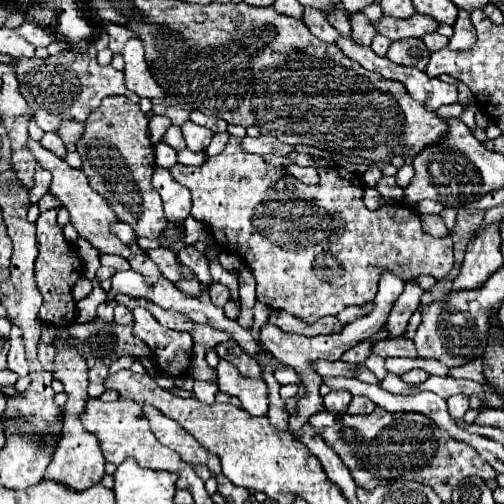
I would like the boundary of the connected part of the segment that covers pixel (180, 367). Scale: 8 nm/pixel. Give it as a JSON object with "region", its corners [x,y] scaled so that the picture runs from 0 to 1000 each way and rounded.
{"region":[[[266,611],[266,667],[286,675],[325,746],[365,746],[381,706],[381,667],[321,647],[290,611]]]}

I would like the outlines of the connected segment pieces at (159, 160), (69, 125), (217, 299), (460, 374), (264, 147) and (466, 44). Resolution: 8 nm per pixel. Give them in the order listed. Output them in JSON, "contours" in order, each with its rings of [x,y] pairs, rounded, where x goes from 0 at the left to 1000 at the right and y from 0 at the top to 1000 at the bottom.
{"contours":[[[[313,282],[306,290],[306,302],[310,302],[310,325],[321,329],[321,333],[341,333],[353,321],[349,317],[349,302],[333,286],[325,286],[325,282]]],[[[123,242],[115,266],[119,266],[119,274],[123,274],[131,286],[139,286],[139,282],[151,286],[151,282],[163,274],[163,266],[167,266],[167,250],[155,246],[155,242]]],[[[425,563],[421,571],[417,571],[417,591],[421,591],[421,603],[433,603],[437,611],[452,599],[452,591],[456,591],[456,579],[452,579],[452,571],[440,563]]],[[[956,710],[948,714],[933,714],[929,722],[913,726],[913,730],[897,730],[893,746],[901,750],[921,750],[921,754],[940,754],[940,758],[960,758],[960,742],[956,742]]],[[[518,268],[516,274],[496,274],[496,270],[480,274],[480,298],[496,302],[496,306],[512,306],[512,310],[528,310],[528,306],[571,310],[583,294],[575,286],[548,278],[544,270]]],[[[913,20],[909,40],[901,48],[901,71],[893,75],[893,99],[929,99],[944,83],[944,60],[933,44],[933,28]]]]}

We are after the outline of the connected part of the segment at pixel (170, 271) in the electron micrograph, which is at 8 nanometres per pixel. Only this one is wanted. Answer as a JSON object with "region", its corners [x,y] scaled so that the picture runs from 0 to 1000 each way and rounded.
{"region":[[[313,492],[313,496],[294,496],[294,508],[313,524],[317,540],[337,556],[353,560],[361,552],[361,536],[349,524],[349,500],[337,492]]]}

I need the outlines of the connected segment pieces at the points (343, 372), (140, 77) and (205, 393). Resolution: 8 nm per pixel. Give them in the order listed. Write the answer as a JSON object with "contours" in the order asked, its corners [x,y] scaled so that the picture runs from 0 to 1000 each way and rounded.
{"contours":[[[[631,714],[619,722],[619,728],[637,748],[706,748],[704,726],[677,714],[663,718]]],[[[262,75],[254,79],[254,87],[242,99],[242,111],[250,119],[250,171],[270,183],[278,194],[325,194],[321,175],[310,167],[310,159],[302,155],[294,127],[286,119],[286,95],[282,95],[282,79],[278,75]]],[[[389,754],[385,758],[385,786],[405,798],[405,802],[421,802],[425,790],[433,782],[433,762],[429,758],[397,758]]]]}

